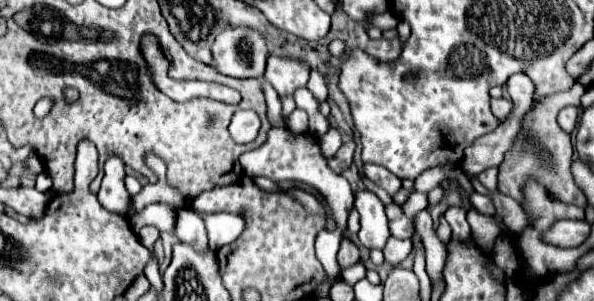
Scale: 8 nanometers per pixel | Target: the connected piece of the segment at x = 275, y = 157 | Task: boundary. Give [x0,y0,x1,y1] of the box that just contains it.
[239,126,353,230]

